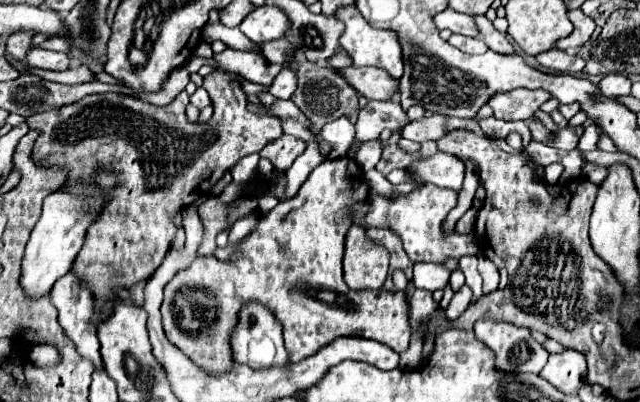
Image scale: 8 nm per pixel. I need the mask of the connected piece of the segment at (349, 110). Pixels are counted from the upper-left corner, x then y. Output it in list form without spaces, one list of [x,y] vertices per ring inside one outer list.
[[[299,59],[297,63],[297,89],[291,95],[291,101],[299,107],[299,111],[311,121],[311,133],[315,135],[315,139],[319,141],[321,153],[327,155],[329,153],[329,145],[319,137],[319,131],[325,123],[339,119],[341,115],[349,115],[349,119],[357,119],[359,113],[359,105],[357,105],[357,91],[333,69],[329,67],[321,67],[317,63],[311,63],[307,59]]]

